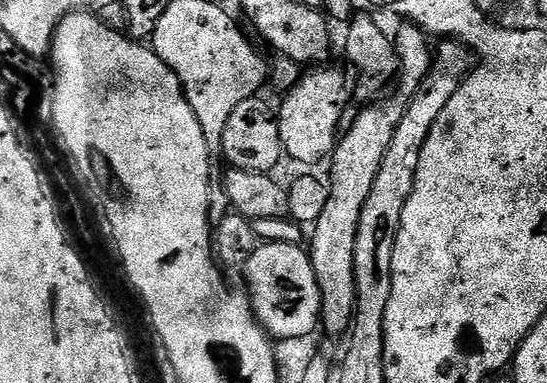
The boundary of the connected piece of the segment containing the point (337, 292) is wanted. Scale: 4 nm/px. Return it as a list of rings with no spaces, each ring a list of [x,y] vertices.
[[[404,24],[404,27],[394,34],[394,41],[396,55],[400,57],[400,95],[397,98],[384,96],[365,105],[361,109],[364,111],[353,120],[352,130],[343,131],[330,155],[332,171],[329,172],[328,178],[326,177],[322,216],[318,216],[318,220],[311,227],[310,257],[320,289],[320,326],[328,334],[349,333],[352,316],[356,313],[354,244],[358,240],[362,204],[366,204],[366,196],[370,196],[370,188],[374,188],[374,176],[378,176],[382,156],[386,156],[386,148],[390,148],[390,140],[394,136],[394,128],[398,128],[398,120],[402,120],[408,101],[414,96],[414,92],[418,92],[418,84],[422,84],[432,66],[434,50],[433,47],[428,47],[429,35],[420,27]]]

